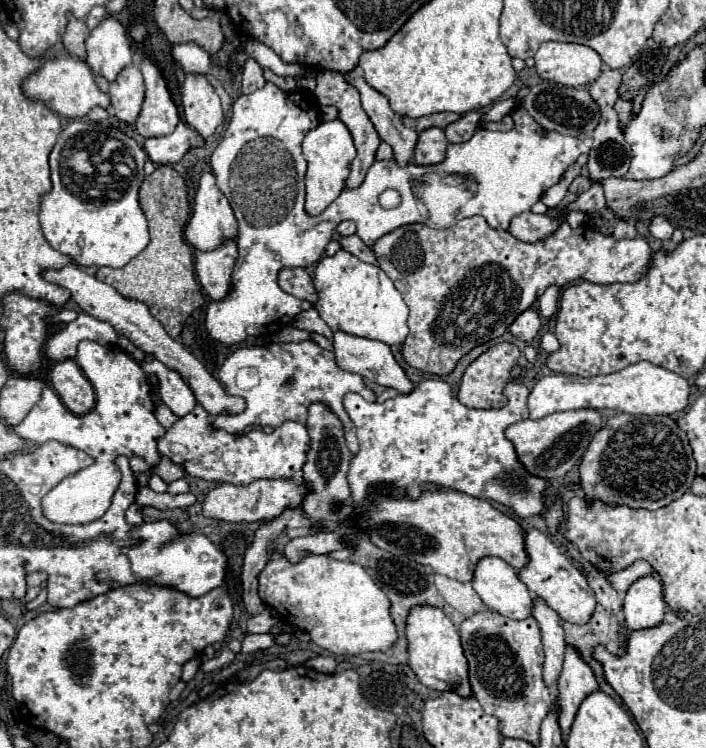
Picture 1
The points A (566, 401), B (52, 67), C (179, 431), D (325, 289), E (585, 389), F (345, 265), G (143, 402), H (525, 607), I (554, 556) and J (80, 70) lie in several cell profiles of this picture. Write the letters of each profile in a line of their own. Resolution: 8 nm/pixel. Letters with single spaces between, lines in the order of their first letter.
A E
B J
C
D F
G
H
I

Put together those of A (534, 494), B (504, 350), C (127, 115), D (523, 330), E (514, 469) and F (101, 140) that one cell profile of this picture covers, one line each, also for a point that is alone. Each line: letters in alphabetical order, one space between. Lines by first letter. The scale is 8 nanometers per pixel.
A E
B
C
D
F

